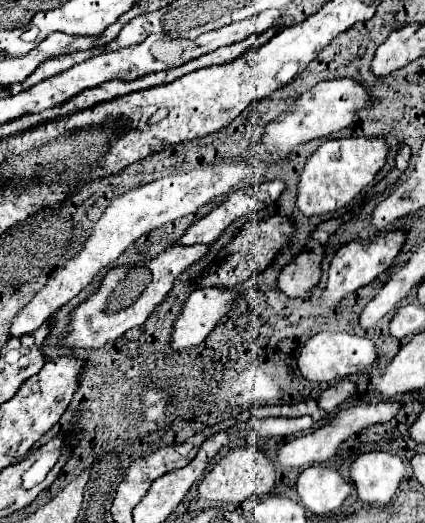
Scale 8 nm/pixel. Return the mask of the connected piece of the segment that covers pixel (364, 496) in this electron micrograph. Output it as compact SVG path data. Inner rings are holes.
M367 452L351 464L351 478L363 502L383 506L389 504L403 482L405 464L399 456L387 452Z

